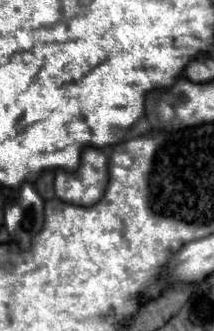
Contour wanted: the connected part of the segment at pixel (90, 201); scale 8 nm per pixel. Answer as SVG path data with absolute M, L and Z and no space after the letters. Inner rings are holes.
M85 149L81 167L75 173L59 169L55 173L55 195L71 205L95 205L109 183L109 161L101 149Z

